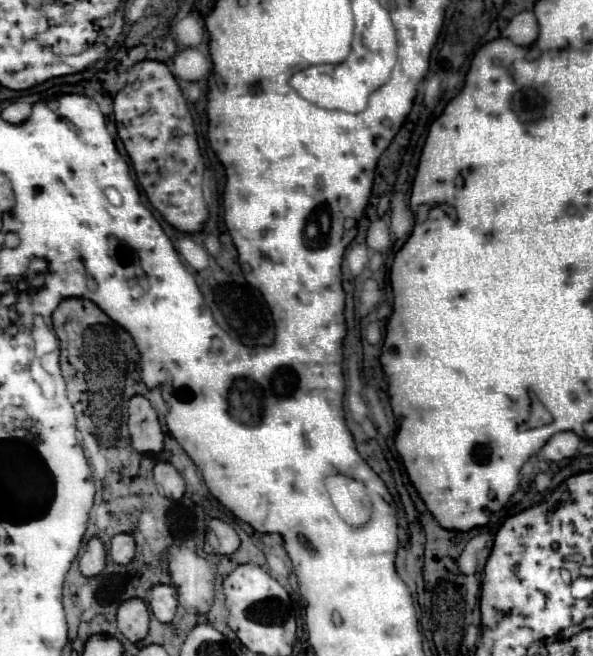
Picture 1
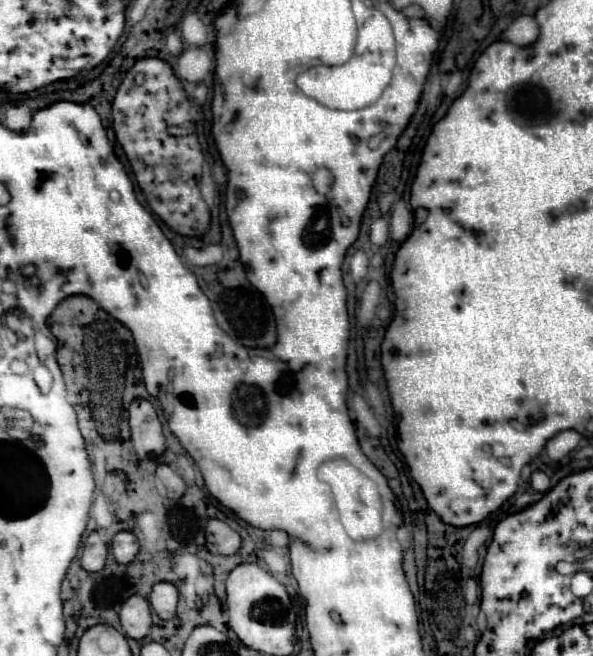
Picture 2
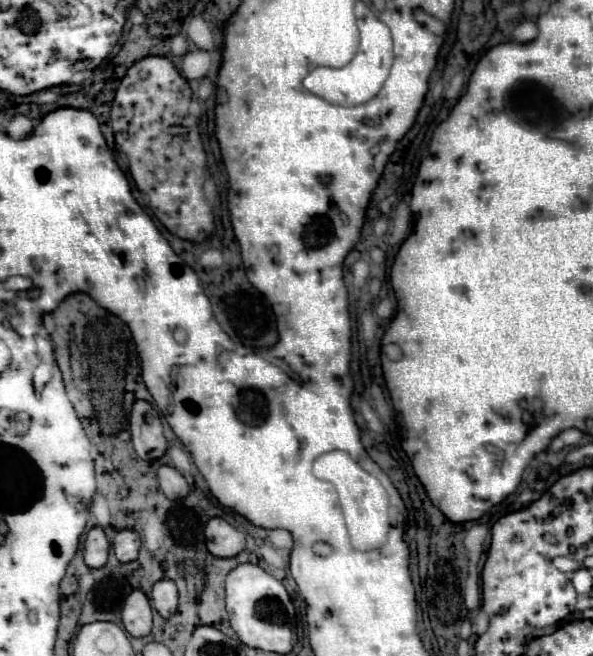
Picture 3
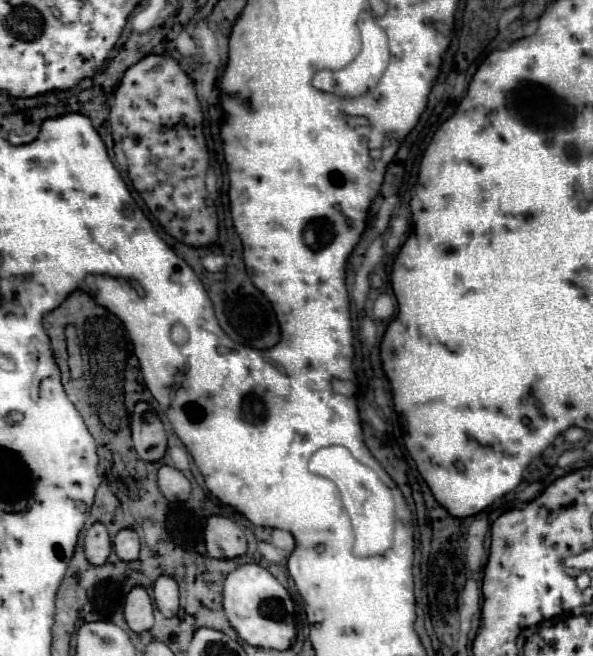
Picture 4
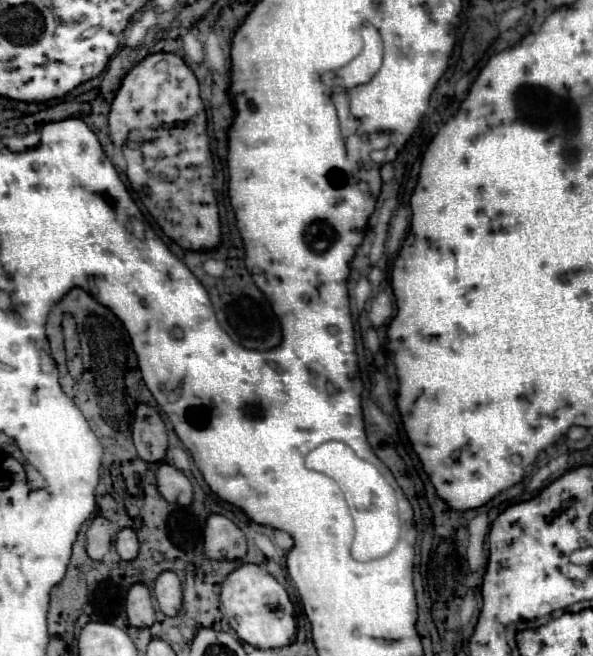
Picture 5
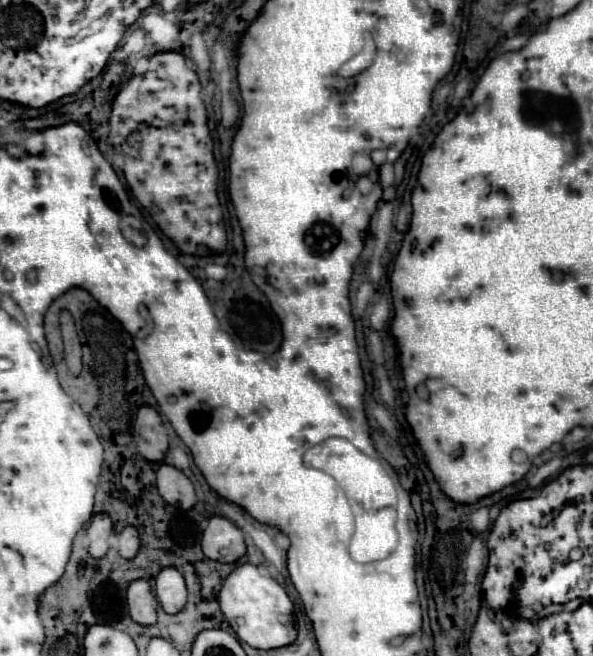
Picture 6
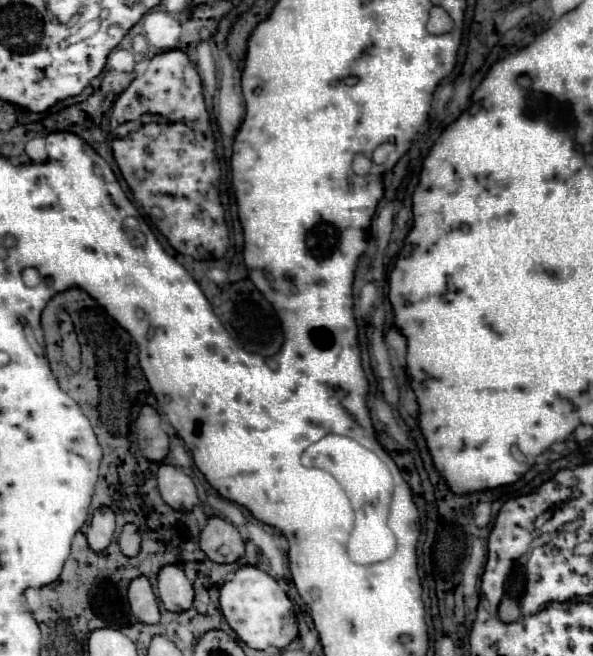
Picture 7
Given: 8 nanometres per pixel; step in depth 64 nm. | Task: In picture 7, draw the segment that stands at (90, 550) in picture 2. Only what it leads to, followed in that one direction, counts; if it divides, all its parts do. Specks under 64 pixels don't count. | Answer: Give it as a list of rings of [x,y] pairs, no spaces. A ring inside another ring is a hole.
[[[100,506],[92,514],[92,522],[88,528],[88,544],[94,552],[104,552],[108,544],[112,542],[116,524],[114,524],[114,512],[108,506]]]

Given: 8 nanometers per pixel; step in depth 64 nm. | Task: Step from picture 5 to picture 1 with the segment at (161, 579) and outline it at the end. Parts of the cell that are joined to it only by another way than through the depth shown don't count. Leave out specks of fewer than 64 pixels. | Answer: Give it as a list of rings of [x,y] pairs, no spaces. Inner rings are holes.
[[[158,584],[150,590],[150,598],[148,604],[154,612],[154,616],[160,622],[170,622],[176,614],[176,606],[178,606],[178,598],[176,598],[176,588],[168,586],[168,584]]]

